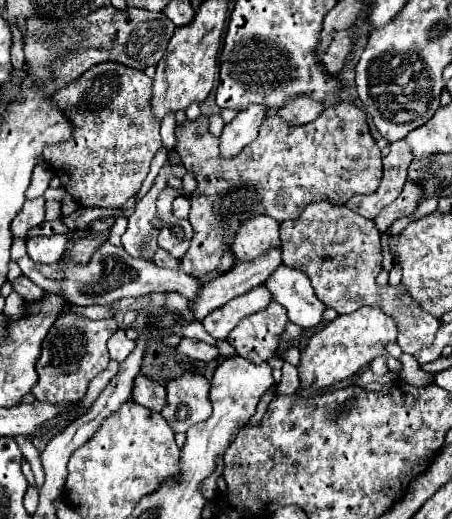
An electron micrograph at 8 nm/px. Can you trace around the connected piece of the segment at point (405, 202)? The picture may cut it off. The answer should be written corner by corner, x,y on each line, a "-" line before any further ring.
406,180
404,190
400,192
400,196
386,208
382,208
382,212
376,216
376,228
380,232
386,232
386,228
404,216
410,216
416,212
418,204
422,202
422,188
418,188
418,180

